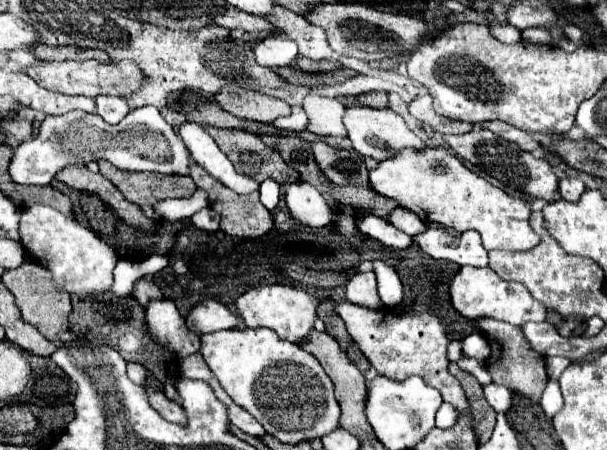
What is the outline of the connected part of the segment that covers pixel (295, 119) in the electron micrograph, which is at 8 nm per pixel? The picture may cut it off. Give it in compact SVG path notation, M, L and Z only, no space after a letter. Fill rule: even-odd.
M293 107L293 113L289 117L279 117L275 121L277 129L287 129L287 131L303 131L307 127L309 119L301 107Z

